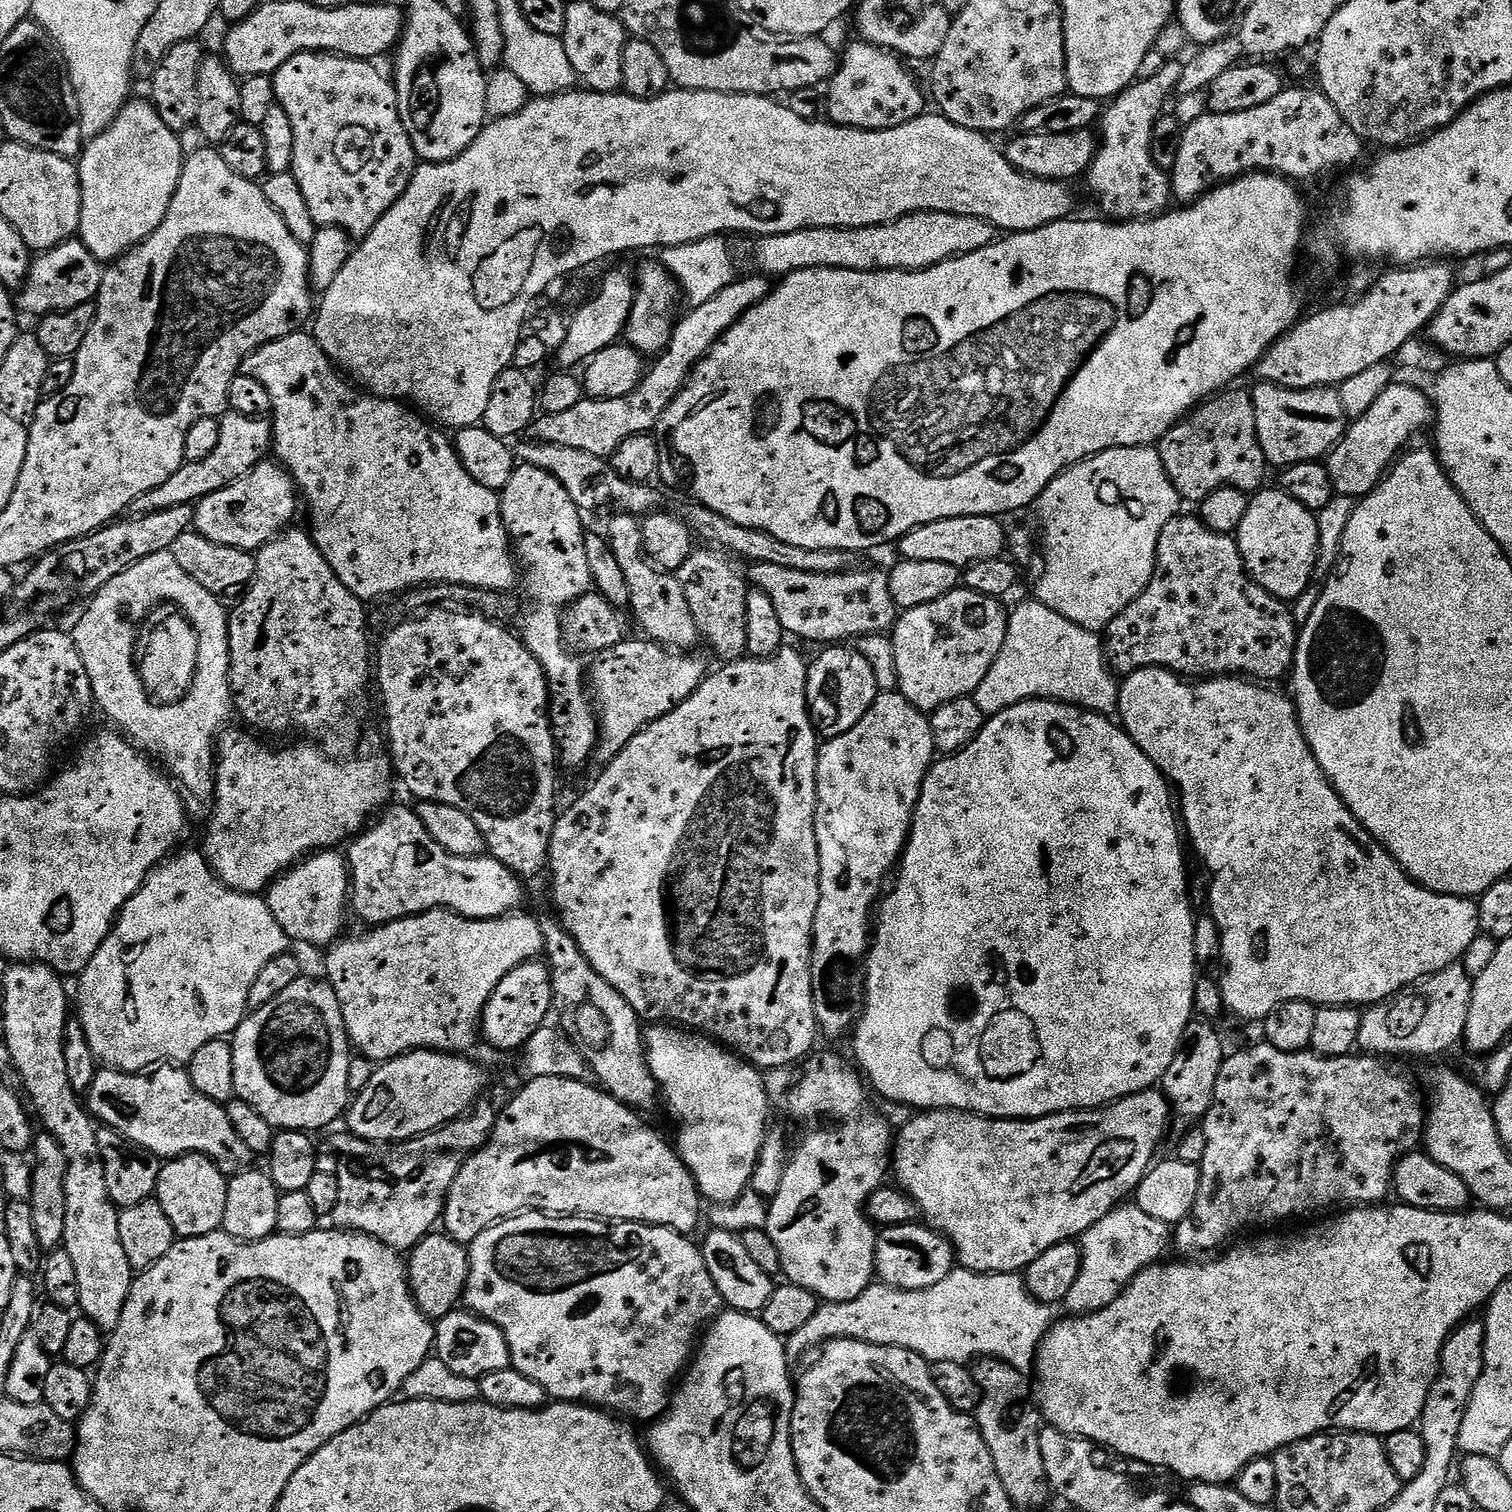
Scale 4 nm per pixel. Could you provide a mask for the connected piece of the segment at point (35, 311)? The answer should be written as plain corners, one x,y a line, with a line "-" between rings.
73,238
49,252
41,252
30,266
30,274
26,282
18,289
18,308
21,313
29,312
33,318
48,316
51,312
74,310
74,306
82,306
95,301
100,293
104,268
101,261
86,250
79,238

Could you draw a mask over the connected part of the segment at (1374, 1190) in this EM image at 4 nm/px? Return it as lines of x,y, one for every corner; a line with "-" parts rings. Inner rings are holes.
1267,1042
1259,1043
1253,1048
1244,1048
1233,1056
1232,1053
1225,1055
1222,1070
1218,1070
1218,1086
1214,1086
1214,1102
1210,1102
1210,1110
1202,1117
1202,1127
1206,1134
1206,1154
1198,1165
1200,1170
1198,1198
1194,1202
1194,1210
1190,1210
1190,1214
1186,1214
1186,1218
1182,1218
1182,1222
1174,1228
1174,1248
1184,1255
1181,1257
1200,1258
1205,1254
1215,1253
1229,1242
1235,1241
1239,1237
1236,1235
1243,1228
1280,1224
1291,1216
1308,1216
1311,1212
1320,1212
1323,1208
1334,1207
1335,1204
1344,1204
1340,1206
1379,1205
1387,1201
1384,1199
1387,1198
1388,1192
1390,1196
1393,1191
1394,1173
1400,1157
1406,1152
1413,1151
1421,1143
1426,1116
1422,1111
1422,1104
1420,1108
1420,1100
1416,1097
1416,1088
1412,1085
1411,1078
1402,1069
1387,1068
1383,1064
1385,1061
1375,1055
1320,1056
1311,1050
1283,1052

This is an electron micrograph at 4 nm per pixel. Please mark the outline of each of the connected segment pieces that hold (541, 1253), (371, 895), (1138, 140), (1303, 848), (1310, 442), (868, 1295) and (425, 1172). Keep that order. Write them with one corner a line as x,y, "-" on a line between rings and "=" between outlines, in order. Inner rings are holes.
529,1210
500,1221
472,1240
468,1248
470,1270
462,1304
467,1311
490,1321
494,1326
498,1326
498,1330
504,1332
506,1342
510,1346
512,1367
526,1374
526,1378
538,1382
538,1386
542,1386
542,1390
546,1390
546,1394
553,1401
586,1404
593,1408
603,1408
605,1412
620,1418
655,1422
667,1412
670,1397
694,1355
702,1329
711,1324
722,1311
720,1291
718,1286
714,1286
714,1278
710,1278
710,1270
706,1270
703,1251
697,1245
695,1248
688,1240
691,1239
685,1233
676,1232
667,1226
609,1222
587,1216
566,1216
=
389,807
371,826
365,827
364,831
347,845
350,908
353,913
356,911
358,919
365,920
368,926
379,926
407,916
417,916
419,912
447,908
449,912
457,912
459,916
465,916
468,920
493,920
523,909
520,907
524,904
525,881
506,866
502,866
502,862
495,860
491,854
450,854
442,850
442,846
438,846
434,838
430,838
430,830
422,826
419,815
413,809
411,812
408,808
391,808
=
1169,59
1162,66
1162,70
1158,70
1158,74
1153,74
1151,78
1145,80
1136,80
1123,95
1113,99
1103,109
1098,121
1098,132
1102,139
1096,149
1094,162
1086,173
1086,181
1088,180
1089,186
1100,195
1100,208
1105,212
1101,213
1113,221
1146,220
1161,215
1171,205
1168,203
1173,203
1169,173
1159,168
1152,157
1152,135
1154,134
1154,122
1165,111
1164,103
1167,102
1168,95
1171,97
1175,93
1178,82
1182,79
1183,69
1184,64
1179,59
=
1140,668
1137,672
1129,672
1123,677
1120,684
1120,707
1118,709
1118,720
1125,732
1134,743
1139,746
1146,754
1146,758
1150,758
1150,762
1154,762
1154,766
1158,766
1160,773
1168,780
1169,785
1174,789
1175,795
1178,797
1178,812
1182,817
1182,828
1186,833
1187,843
1194,851
1200,855
1200,860
1213,872
1212,885
1208,888
1208,904
1210,914
1214,918
1214,922
1218,922
1220,927
1220,958
1219,963
1224,964
1224,973
1218,976
1218,985
1220,987
1221,996
1223,998
1223,1007
1240,1020
1256,1020
1262,1022
1269,1014
1279,1006
1291,1000
1305,1000
1317,1006
1371,1006
1380,1004
1391,999
1393,995
1403,990
1410,984
1424,979
1425,976
1432,976
1438,971
1446,970
1452,964
1463,961
1466,950
1470,946
1470,942
1474,942
1474,938
1481,935
1480,931
1480,909
1477,901
1472,898
1463,896
1443,896
1437,892
1431,892
1428,888
1423,888
1422,885
1409,878
1404,873
1402,866
1388,853
1388,849
1384,847
1380,841
1375,840
1363,826
1356,821
1352,811
1347,808
1342,802
1342,798
1334,790
1334,786
1326,778
1326,774
1322,770
1322,766
1318,766
1318,758
1314,758
1314,754
1310,750
1310,746
1304,737
1304,731
1300,729
1300,715
1296,712
1296,705
1293,697
1287,691
1279,692
1279,687
1265,686
1260,682
1253,682
1248,678
1241,678
1236,674
1226,676
1214,676
1211,678
1200,678
1195,682
1189,682
1185,677
1166,668
=
1263,382
1255,386
1257,388
1253,387
1251,393
1256,407
1258,442
1273,469
1283,470
1291,464
1311,460
1323,461
1348,431
1350,417
1335,387
1290,390
=
956,1266
938,1286
926,1290
898,1290
889,1284
873,1282
858,1298
850,1298
850,1302
821,1303
814,1318
786,1337
786,1347
789,1361
807,1361
829,1340
861,1340
905,1348
932,1364
963,1364
992,1356
1027,1373
1035,1365
1040,1343
1054,1323
1052,1312
1049,1305
1032,1297
1023,1275
971,1272
=
477,1103
471,1114
459,1120
398,1144
375,1144
351,1134
334,1137
331,1147
340,1157
342,1183
331,1223
340,1230
373,1236
401,1254
415,1248
441,1223
444,1202
458,1170
487,1144
494,1130
498,1108
484,1103

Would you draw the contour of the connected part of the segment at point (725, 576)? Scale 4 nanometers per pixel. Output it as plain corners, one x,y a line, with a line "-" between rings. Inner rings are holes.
716,548
697,549
682,564
676,575
694,614
705,643
721,659
721,663
732,663
747,655
748,642
746,633
746,598
750,591
747,579
730,562
731,557

